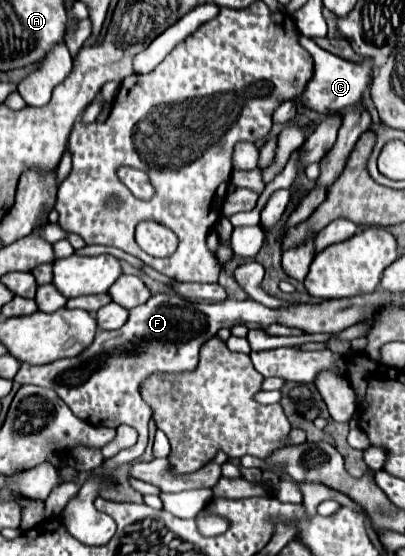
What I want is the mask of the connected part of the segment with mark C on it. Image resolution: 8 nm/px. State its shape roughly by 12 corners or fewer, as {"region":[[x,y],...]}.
{"region":[[300,44],[314,58],[302,104],[322,114],[358,104],[374,62]]}

